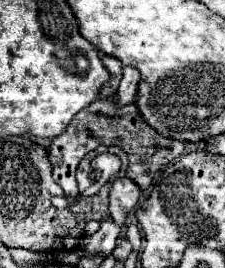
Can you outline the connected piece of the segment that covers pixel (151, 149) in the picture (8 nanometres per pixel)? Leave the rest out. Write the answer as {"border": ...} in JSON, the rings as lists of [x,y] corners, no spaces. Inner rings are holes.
{"border":[[[116,95],[112,97],[100,97],[94,103],[90,103],[86,109],[82,109],[74,121],[70,123],[70,127],[52,139],[50,149],[48,149],[48,157],[54,169],[54,181],[66,191],[66,197],[78,197],[78,183],[76,183],[76,167],[80,163],[80,159],[96,149],[98,145],[118,145],[128,153],[128,177],[134,179],[142,191],[146,191],[154,179],[154,175],[158,171],[164,171],[172,161],[176,161],[182,155],[184,143],[178,139],[168,139],[164,135],[160,135],[158,131],[154,131],[146,119],[142,117],[142,113],[138,111],[138,103],[134,97],[132,103],[128,105],[118,105]]]}

